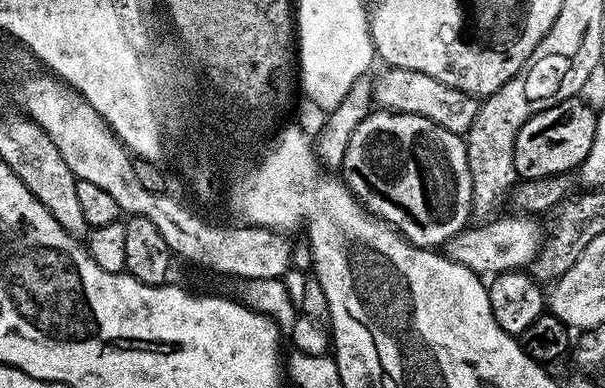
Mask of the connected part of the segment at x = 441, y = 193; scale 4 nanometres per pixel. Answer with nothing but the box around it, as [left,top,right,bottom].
[342,110,472,250]

